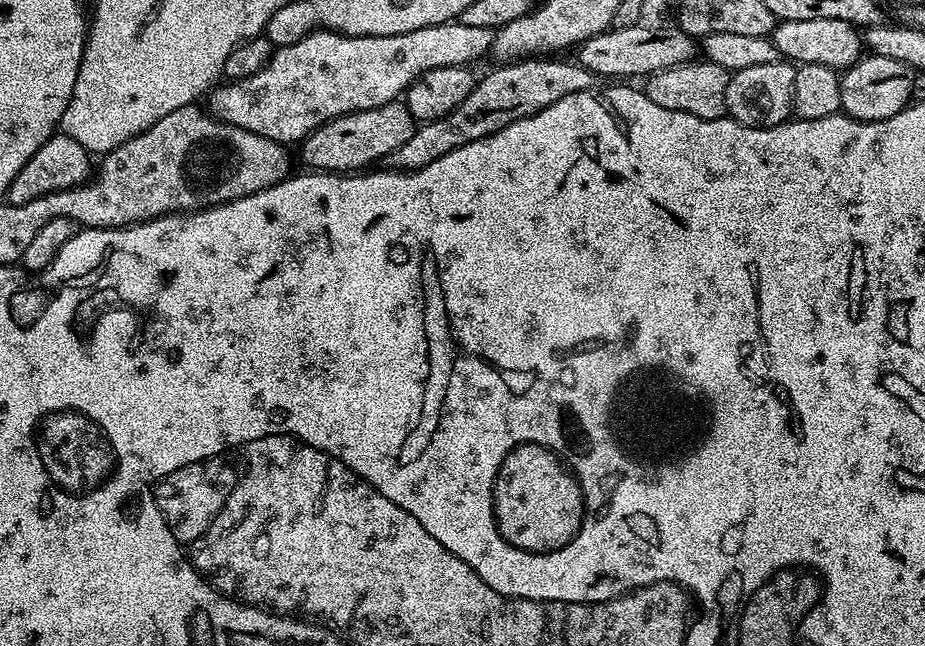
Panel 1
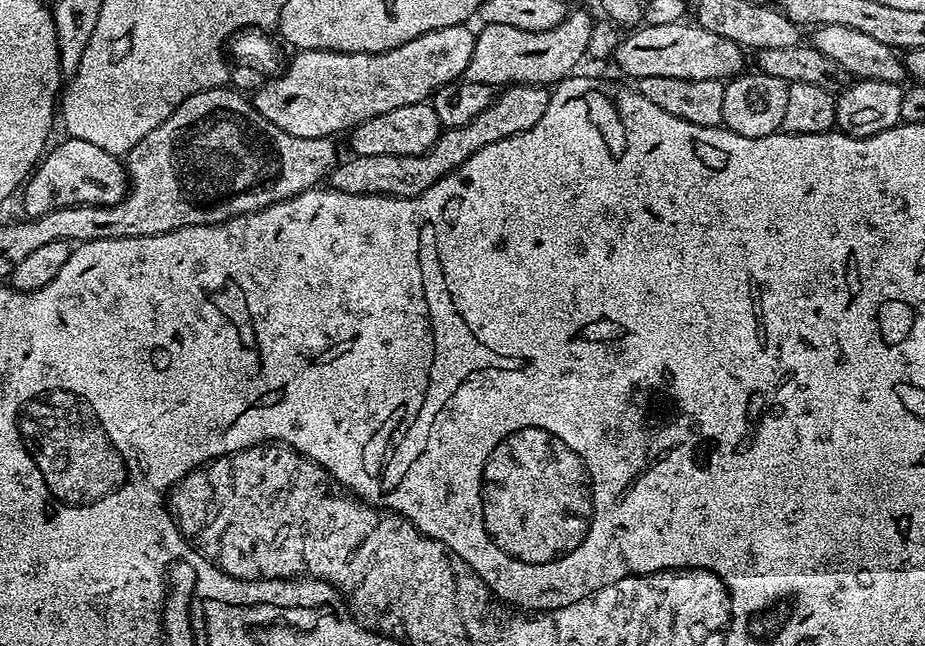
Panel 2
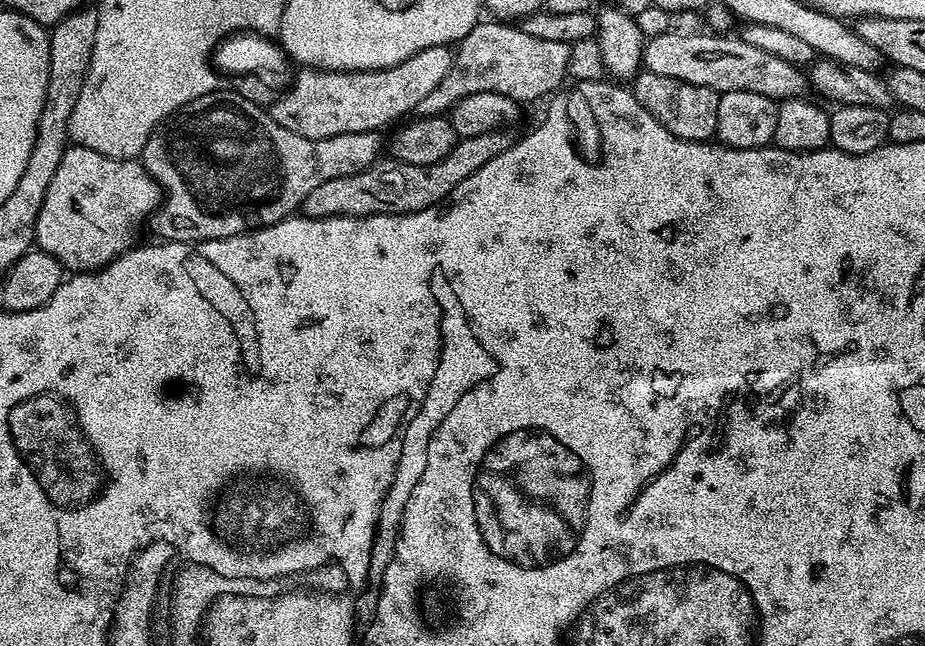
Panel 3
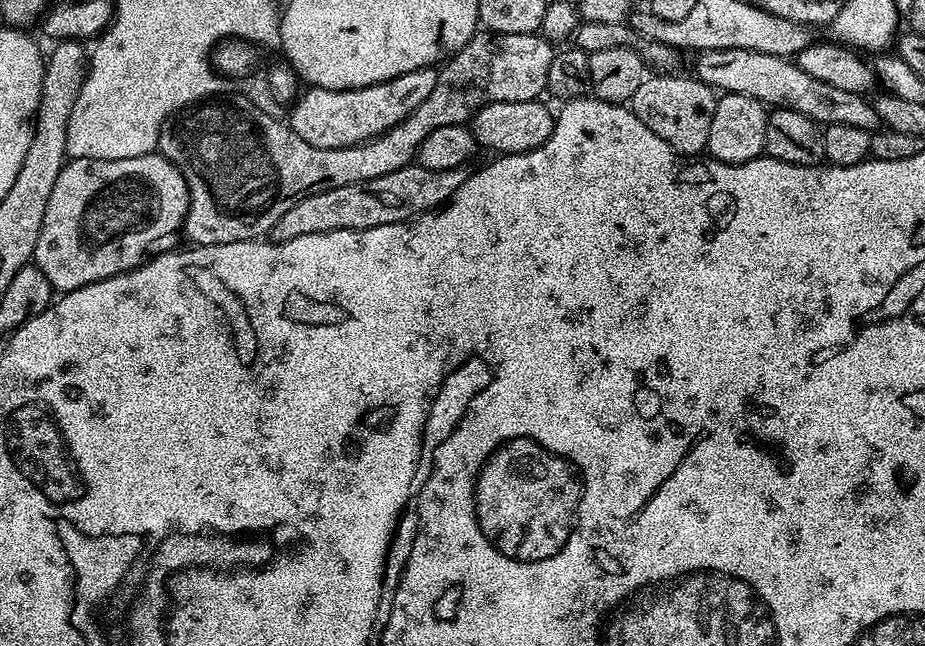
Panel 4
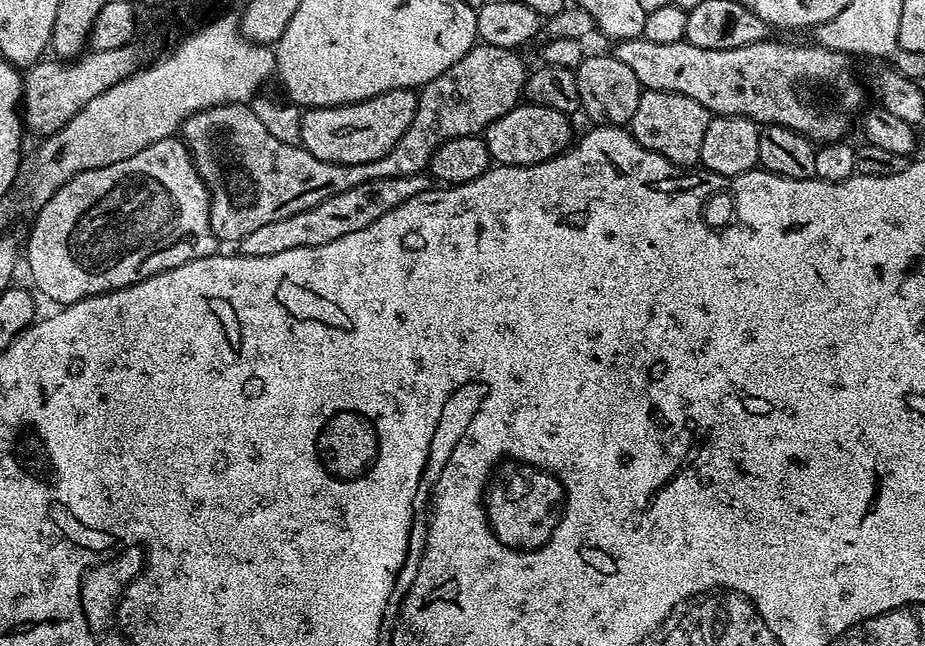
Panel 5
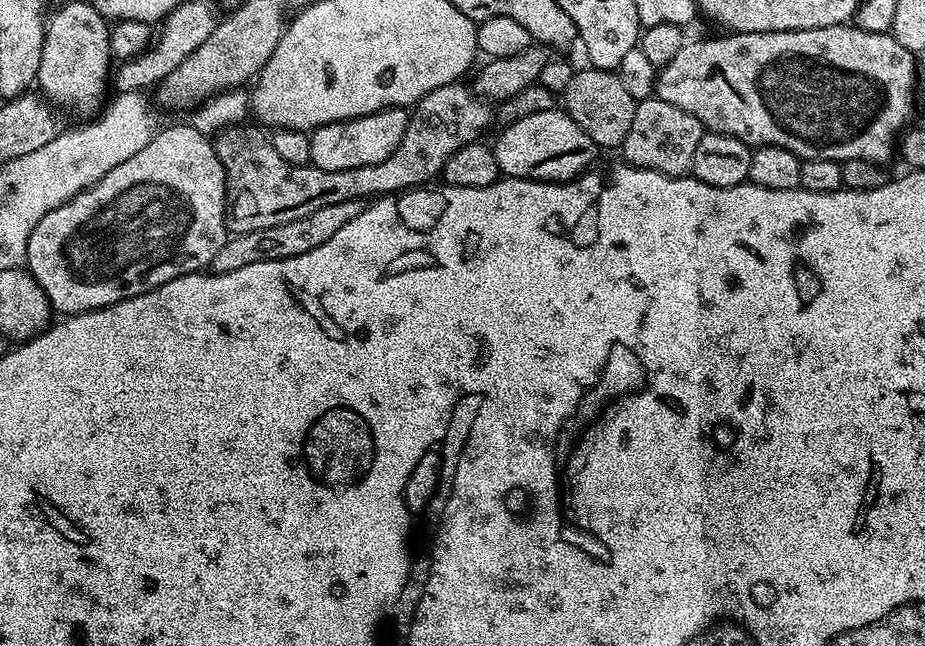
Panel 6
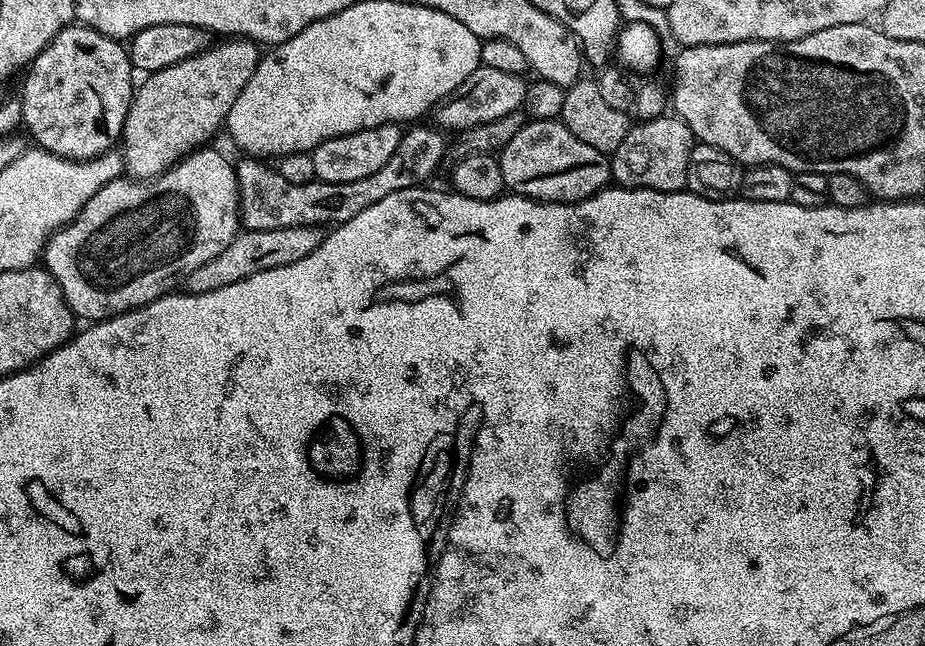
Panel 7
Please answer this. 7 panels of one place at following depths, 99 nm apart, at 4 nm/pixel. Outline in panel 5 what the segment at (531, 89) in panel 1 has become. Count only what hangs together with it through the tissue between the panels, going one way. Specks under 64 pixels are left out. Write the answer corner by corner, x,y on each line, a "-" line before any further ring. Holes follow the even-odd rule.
424,174
362,182
362,186
342,190
342,194
334,194
334,198
318,202
318,206
302,210
302,214
290,214
290,218
278,218
278,222
266,222
266,226
258,226
258,230
239,240
239,255
266,258
270,254
282,254
286,250
298,250
306,246
326,246
326,242
346,238
346,234
354,234
354,230
366,230
370,222
378,222
382,214
402,206
402,202
414,198
420,192
428,191
429,187
429,177

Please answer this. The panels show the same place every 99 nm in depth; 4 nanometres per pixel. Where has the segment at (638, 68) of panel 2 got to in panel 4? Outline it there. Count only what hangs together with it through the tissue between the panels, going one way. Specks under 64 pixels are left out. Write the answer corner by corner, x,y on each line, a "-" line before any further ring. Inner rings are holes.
741,48
697,52
694,59
696,79
721,93
746,94
772,108
789,108
806,114
821,126
846,124
871,133
881,127
874,106
861,93
838,90
838,86
830,86
826,82
818,82
818,78
810,78
810,74
797,66
795,59

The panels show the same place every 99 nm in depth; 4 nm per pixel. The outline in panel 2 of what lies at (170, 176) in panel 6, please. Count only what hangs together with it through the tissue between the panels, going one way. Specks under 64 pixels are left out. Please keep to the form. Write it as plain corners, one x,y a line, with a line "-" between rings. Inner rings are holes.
64,138
61,144
55,144
45,151
23,185
25,217
45,216
55,208
119,204
128,195
128,174
117,157
94,146
94,142
82,142
82,138

